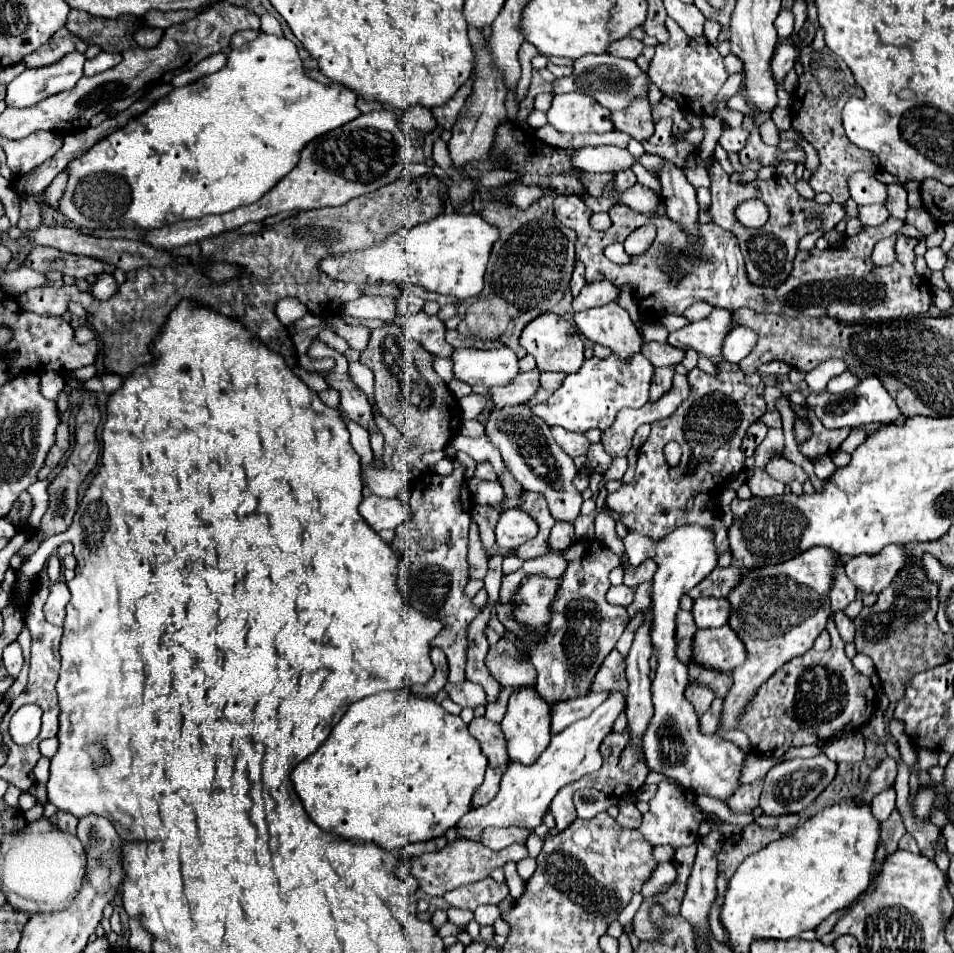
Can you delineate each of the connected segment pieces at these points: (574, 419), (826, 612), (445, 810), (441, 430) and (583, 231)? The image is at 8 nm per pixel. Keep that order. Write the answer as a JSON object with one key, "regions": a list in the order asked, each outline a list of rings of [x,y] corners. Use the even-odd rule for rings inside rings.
{"regions":[[[[610,355],[606,359],[592,357],[582,365],[578,373],[572,373],[564,379],[562,387],[548,401],[534,405],[532,411],[534,415],[540,415],[548,425],[560,425],[568,431],[582,433],[592,427],[604,431],[614,423],[620,409],[638,409],[648,401],[650,379],[652,363],[644,355],[634,355],[632,359],[628,359],[628,363],[620,363],[616,355]]],[[[812,547],[786,563],[746,571],[742,583],[728,595],[728,601],[732,603],[730,627],[744,641],[748,659],[732,673],[734,685],[724,697],[720,715],[722,729],[738,729],[746,705],[754,699],[760,685],[792,657],[806,653],[814,639],[824,631],[826,621],[832,615],[828,595],[838,563],[844,563],[844,559],[836,555],[836,551],[828,551],[828,547]]],[[[410,689],[404,691],[384,691],[384,693],[376,693],[370,697],[364,697],[362,701],[358,701],[356,705],[352,705],[344,717],[338,721],[338,725],[332,729],[330,737],[318,747],[316,753],[312,753],[308,759],[304,759],[296,769],[292,769],[292,783],[294,789],[298,793],[298,797],[304,803],[306,813],[310,815],[310,819],[328,833],[334,833],[338,837],[344,839],[362,839],[368,843],[374,843],[386,851],[394,851],[404,847],[406,843],[416,843],[416,841],[428,841],[434,837],[444,835],[450,827],[454,827],[460,817],[464,813],[470,811],[470,799],[472,793],[476,791],[476,787],[484,781],[484,771],[488,767],[488,759],[484,757],[484,753],[480,751],[480,743],[476,743],[476,739],[472,739],[472,735],[468,735],[468,725],[464,725],[464,721],[458,715],[450,715],[448,711],[444,711],[438,703],[434,703],[432,699],[422,699],[418,695],[412,695]]],[[[394,323],[374,329],[370,333],[368,347],[360,353],[360,363],[374,373],[376,405],[394,427],[398,427],[412,449],[440,451],[450,443],[452,423],[456,419],[456,399],[448,385],[438,377],[432,367],[434,355],[424,351],[414,339],[404,339],[404,331]],[[420,355],[420,359],[418,359]]],[[[558,197],[554,201],[554,213],[558,215],[558,219],[566,219],[568,225],[572,225],[572,229],[578,235],[576,241],[576,257],[586,265],[586,281],[594,283],[596,279],[608,279],[612,283],[616,283],[618,289],[622,287],[630,287],[632,289],[632,297],[638,303],[640,315],[644,319],[650,317],[664,317],[668,313],[678,313],[682,315],[692,303],[698,301],[708,301],[714,307],[722,307],[728,311],[736,311],[742,307],[748,307],[752,311],[760,311],[760,313],[776,313],[776,315],[788,315],[788,317],[800,317],[800,315],[810,315],[810,317],[820,317],[820,315],[828,315],[834,317],[842,323],[862,323],[862,321],[876,321],[876,319],[898,319],[898,317],[908,317],[908,315],[920,315],[928,311],[928,299],[930,299],[930,287],[928,281],[920,275],[916,275],[914,271],[914,247],[918,245],[918,239],[914,237],[906,237],[900,233],[900,229],[904,227],[904,221],[890,217],[884,225],[880,227],[864,227],[858,235],[854,237],[846,237],[846,247],[842,249],[828,249],[828,251],[798,251],[796,259],[794,259],[794,269],[790,273],[790,277],[780,283],[778,287],[760,287],[750,283],[748,275],[746,275],[746,267],[744,267],[744,257],[742,251],[738,247],[738,239],[736,235],[732,235],[730,231],[724,231],[720,227],[716,227],[714,223],[706,223],[700,225],[700,237],[696,241],[690,241],[688,233],[684,233],[684,229],[678,223],[672,223],[672,219],[668,219],[666,211],[664,211],[664,201],[660,201],[656,215],[640,215],[638,211],[632,211],[630,207],[624,205],[616,205],[610,211],[612,217],[612,227],[604,233],[594,231],[588,225],[588,207],[580,197]],[[642,225],[656,225],[658,235],[654,239],[654,243],[648,247],[648,251],[644,255],[632,257],[630,263],[626,265],[616,265],[612,261],[608,261],[604,257],[604,247],[616,241],[626,241],[626,237],[642,227]],[[896,235],[896,251],[898,251],[898,259],[888,265],[888,267],[876,267],[870,261],[870,253],[872,247],[876,245],[876,241]]]]}

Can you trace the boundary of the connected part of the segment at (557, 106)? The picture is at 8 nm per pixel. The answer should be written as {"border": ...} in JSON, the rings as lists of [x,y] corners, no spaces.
{"border":[[[578,91],[554,95],[546,115],[548,123],[560,133],[606,133],[614,129],[610,111]]]}

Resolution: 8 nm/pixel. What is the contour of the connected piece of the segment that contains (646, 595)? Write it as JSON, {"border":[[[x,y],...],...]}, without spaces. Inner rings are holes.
{"border":[[[644,581],[636,587],[636,597],[632,601],[632,605],[628,605],[628,615],[634,617],[634,613],[638,609],[646,609],[650,603],[650,591],[652,591],[652,581]]]}

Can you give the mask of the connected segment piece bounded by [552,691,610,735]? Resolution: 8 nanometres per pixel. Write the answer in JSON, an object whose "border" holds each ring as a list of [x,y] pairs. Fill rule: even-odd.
{"border":[[[608,691],[592,693],[588,697],[560,701],[556,705],[552,705],[552,735],[564,731],[574,721],[578,721],[578,719],[586,717],[588,713],[592,713],[592,709],[596,709],[608,695],[610,695]]]}

